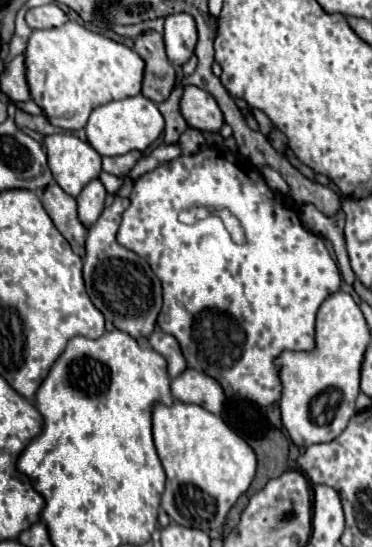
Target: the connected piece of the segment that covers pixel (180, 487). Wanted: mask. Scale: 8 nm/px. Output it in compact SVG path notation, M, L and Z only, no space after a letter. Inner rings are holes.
M156 403L152 407L152 433L158 457L166 471L162 509L180 525L222 531L226 513L250 487L256 473L256 455L225 420L200 405Z

